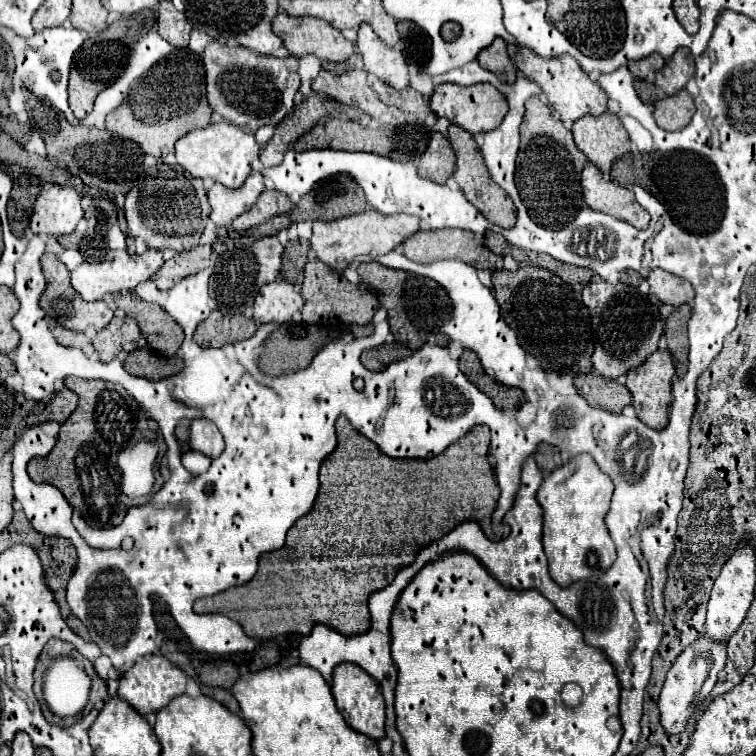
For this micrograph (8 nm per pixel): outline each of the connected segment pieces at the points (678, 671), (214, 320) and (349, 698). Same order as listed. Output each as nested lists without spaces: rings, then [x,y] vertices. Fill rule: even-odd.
[[[706,638],[690,644],[668,670],[666,682],[662,686],[658,708],[660,708],[660,724],[666,734],[680,734],[686,728],[688,718],[698,710],[698,704],[712,692],[716,684],[716,674],[726,664],[726,644],[712,644]]]
[[[220,310],[210,312],[206,320],[202,320],[194,332],[194,342],[200,346],[224,346],[228,342],[246,340],[256,332],[256,322],[236,314],[232,318],[226,318]]]
[[[350,662],[338,664],[332,674],[332,692],[334,692],[338,712],[356,732],[370,736],[372,740],[384,738],[384,720],[386,720],[384,698],[378,682],[368,672],[364,672],[358,664],[350,664]]]

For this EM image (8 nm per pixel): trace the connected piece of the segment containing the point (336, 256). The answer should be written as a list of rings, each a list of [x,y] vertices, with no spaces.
[[[366,210],[366,212],[354,214],[354,216],[344,216],[344,218],[332,220],[332,222],[314,220],[314,234],[310,238],[310,246],[316,252],[318,260],[322,260],[330,268],[342,272],[360,254],[372,254],[372,256],[388,254],[398,244],[402,244],[402,240],[406,236],[420,230],[418,222],[420,220],[416,216],[408,216],[408,214],[384,216],[374,210]]]

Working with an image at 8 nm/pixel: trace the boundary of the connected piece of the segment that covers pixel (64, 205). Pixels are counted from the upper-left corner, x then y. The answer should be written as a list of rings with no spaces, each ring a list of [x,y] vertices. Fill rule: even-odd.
[[[52,184],[44,188],[34,204],[30,218],[30,230],[36,234],[70,234],[82,220],[84,210],[80,206],[80,194],[70,186]]]

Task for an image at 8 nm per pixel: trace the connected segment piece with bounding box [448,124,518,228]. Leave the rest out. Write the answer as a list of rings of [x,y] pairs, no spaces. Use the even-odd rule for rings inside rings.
[[[450,124],[448,128],[448,140],[452,144],[452,148],[456,150],[456,170],[454,170],[454,178],[458,182],[458,186],[462,188],[464,196],[468,198],[470,204],[474,204],[490,222],[502,226],[502,228],[512,228],[516,224],[516,206],[512,202],[512,198],[498,186],[492,182],[490,174],[488,174],[488,168],[484,166],[484,160],[482,160],[482,154],[480,154],[480,148],[478,144],[474,142],[472,134],[464,128],[460,128],[458,124]]]

